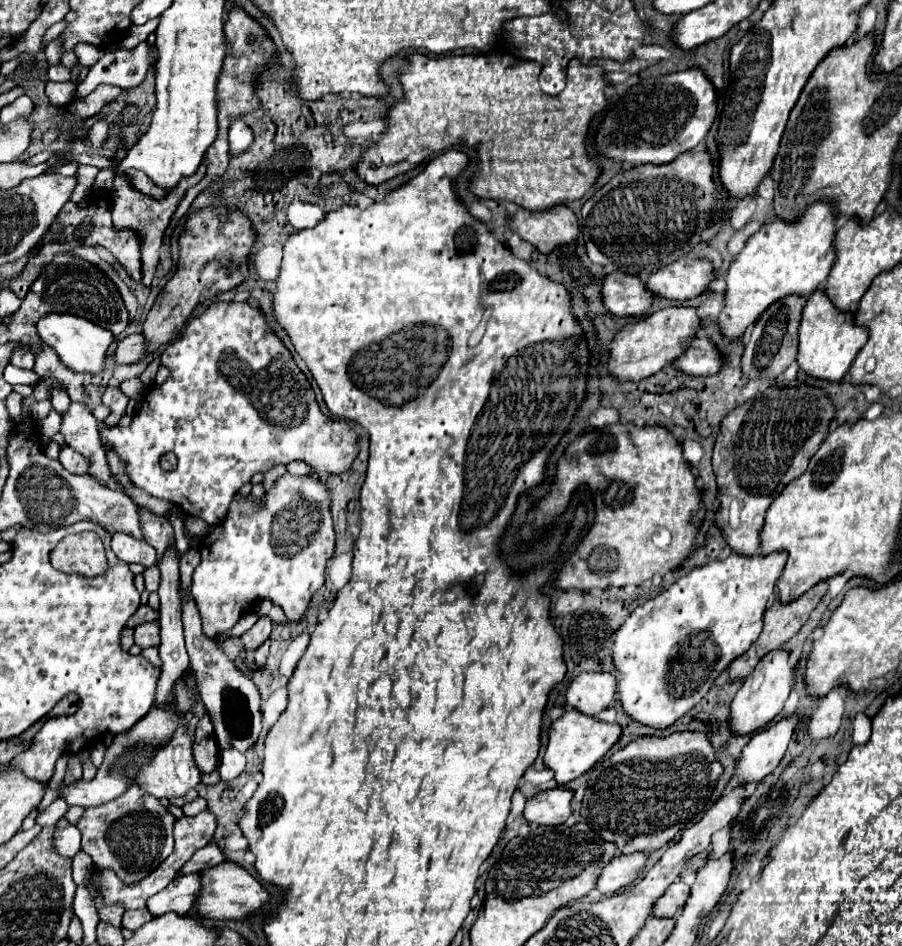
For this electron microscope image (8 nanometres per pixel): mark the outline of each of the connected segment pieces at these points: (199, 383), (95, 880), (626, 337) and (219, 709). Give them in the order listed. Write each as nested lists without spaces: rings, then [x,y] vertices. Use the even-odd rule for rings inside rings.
[[[219,302],[219,304],[211,304],[205,314],[201,314],[199,318],[193,318],[183,334],[173,342],[169,344],[163,354],[161,354],[161,364],[165,368],[171,370],[169,378],[161,384],[161,386],[151,386],[139,406],[139,414],[135,414],[133,422],[127,426],[127,428],[107,428],[107,430],[99,430],[101,432],[101,440],[111,444],[115,448],[115,452],[127,462],[127,470],[129,470],[129,476],[133,480],[133,484],[137,484],[139,488],[143,488],[145,492],[149,492],[151,496],[157,496],[161,500],[171,500],[175,502],[185,514],[193,514],[193,516],[199,516],[203,518],[207,524],[221,524],[225,520],[225,514],[227,514],[227,508],[229,508],[229,502],[233,498],[233,494],[251,480],[251,476],[255,472],[265,472],[269,470],[273,464],[287,464],[291,460],[303,460],[307,464],[313,466],[315,472],[327,472],[327,474],[341,474],[345,470],[349,470],[351,462],[355,460],[357,456],[357,446],[355,446],[355,440],[357,440],[357,434],[347,426],[347,424],[335,424],[331,418],[327,418],[317,402],[315,402],[315,392],[307,380],[307,376],[299,370],[299,366],[295,364],[291,352],[287,350],[287,346],[281,342],[281,338],[269,328],[269,322],[265,318],[265,314],[261,312],[261,308],[257,306],[251,306],[249,302]],[[165,452],[173,452],[177,456],[177,468],[167,472],[159,466],[159,460]]]
[[[131,786],[125,794],[109,804],[87,808],[77,828],[83,834],[81,848],[93,858],[93,876],[87,884],[93,904],[97,908],[99,920],[121,928],[121,918],[125,908],[117,904],[107,904],[101,894],[101,872],[113,870],[123,884],[135,884],[149,876],[171,852],[173,852],[173,826],[177,818],[161,804],[159,798],[149,796],[141,786]]]
[[[667,306],[655,310],[635,324],[627,324],[623,330],[617,332],[615,340],[611,342],[609,372],[619,380],[633,382],[657,374],[661,368],[673,364],[685,352],[685,348],[689,348],[699,326],[701,318],[697,314],[697,308],[693,306]]]
[[[181,590],[181,596],[183,596],[185,644],[187,644],[187,652],[191,658],[191,670],[195,672],[203,704],[213,720],[217,742],[219,742],[221,750],[235,748],[239,752],[247,752],[257,744],[261,728],[263,728],[259,692],[257,692],[255,684],[251,682],[251,678],[247,678],[239,668],[235,668],[235,664],[227,658],[227,654],[223,654],[221,646],[203,634],[201,616],[197,612],[195,600],[191,596],[187,596],[183,590]]]

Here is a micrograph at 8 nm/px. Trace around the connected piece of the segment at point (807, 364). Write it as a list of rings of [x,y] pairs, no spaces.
[[[817,290],[809,296],[803,308],[803,318],[799,326],[799,354],[797,354],[799,368],[815,378],[837,382],[845,376],[857,352],[865,346],[867,336],[869,336],[867,328],[855,322],[853,310],[841,312],[841,308],[837,308],[833,300],[829,300],[825,290]]]

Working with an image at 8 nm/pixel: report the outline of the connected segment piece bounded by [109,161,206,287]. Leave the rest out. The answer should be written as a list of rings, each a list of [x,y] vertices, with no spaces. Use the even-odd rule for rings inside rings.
[[[203,161],[197,172],[189,178],[183,178],[177,185],[175,190],[171,191],[168,196],[157,200],[153,196],[147,196],[143,192],[137,192],[137,188],[133,188],[131,178],[125,174],[117,174],[113,178],[113,188],[109,192],[111,198],[111,212],[113,212],[113,228],[115,230],[135,230],[135,234],[139,236],[139,244],[141,244],[141,282],[146,286],[151,286],[153,274],[156,274],[157,260],[159,260],[159,248],[163,242],[163,234],[171,222],[173,212],[177,210],[179,202],[183,200],[185,192],[200,182],[206,173],[206,164]]]

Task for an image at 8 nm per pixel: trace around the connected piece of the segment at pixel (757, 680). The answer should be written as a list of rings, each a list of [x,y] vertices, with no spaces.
[[[783,648],[773,650],[757,664],[753,674],[745,678],[741,690],[733,698],[731,714],[729,714],[731,730],[735,734],[757,732],[759,728],[767,726],[783,710],[783,704],[787,702],[787,696],[789,696],[789,690],[791,690],[791,682],[793,682],[795,672],[797,672],[797,666],[791,666],[789,658],[791,658],[791,652],[787,652]]]

